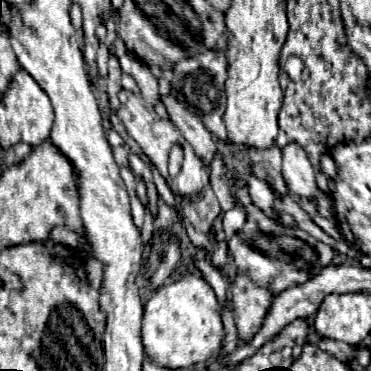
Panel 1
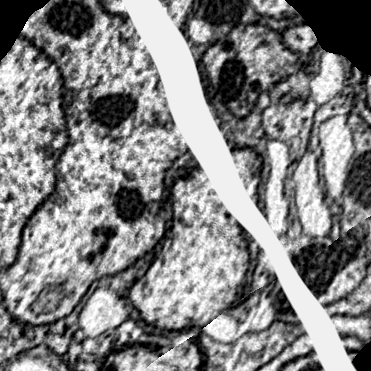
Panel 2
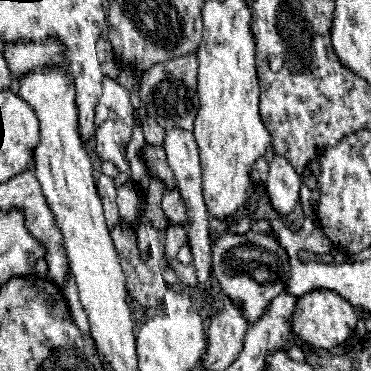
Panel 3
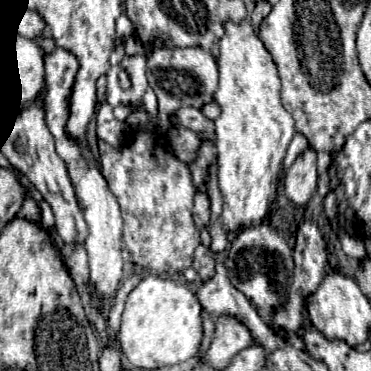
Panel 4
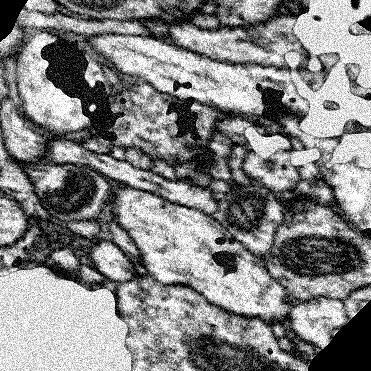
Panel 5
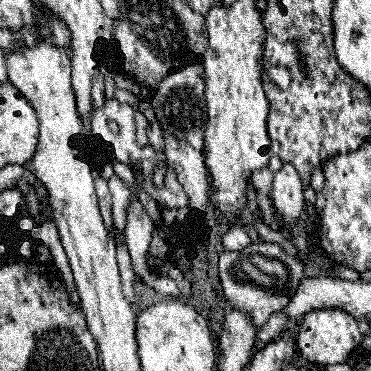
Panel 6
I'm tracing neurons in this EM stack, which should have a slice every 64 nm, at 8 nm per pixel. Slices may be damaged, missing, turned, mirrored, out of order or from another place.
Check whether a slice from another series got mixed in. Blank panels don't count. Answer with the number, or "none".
2

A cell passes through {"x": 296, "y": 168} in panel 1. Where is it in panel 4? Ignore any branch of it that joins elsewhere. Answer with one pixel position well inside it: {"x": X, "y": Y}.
{"x": 300, "y": 180}

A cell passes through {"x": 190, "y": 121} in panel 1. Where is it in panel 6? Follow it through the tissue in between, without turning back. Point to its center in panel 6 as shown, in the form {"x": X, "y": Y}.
{"x": 190, "y": 167}

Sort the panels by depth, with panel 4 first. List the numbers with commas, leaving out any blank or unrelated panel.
4, 5, 3, 6, 1

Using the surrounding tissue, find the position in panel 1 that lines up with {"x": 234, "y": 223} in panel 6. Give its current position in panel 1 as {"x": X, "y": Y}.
{"x": 240, "y": 200}

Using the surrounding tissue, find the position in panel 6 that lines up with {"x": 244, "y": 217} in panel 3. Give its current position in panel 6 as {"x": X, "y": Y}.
{"x": 250, "y": 231}

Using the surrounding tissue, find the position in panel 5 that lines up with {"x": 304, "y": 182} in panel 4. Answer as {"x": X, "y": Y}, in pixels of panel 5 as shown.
{"x": 104, "y": 259}

